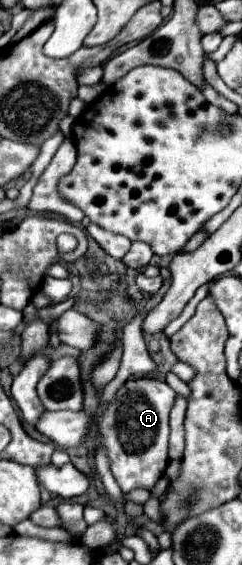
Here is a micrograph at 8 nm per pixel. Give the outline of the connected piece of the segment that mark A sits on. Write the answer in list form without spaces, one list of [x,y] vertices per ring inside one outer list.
[[[129,379],[115,395],[111,405],[107,407],[105,415],[99,423],[99,437],[97,445],[105,445],[109,449],[111,459],[111,471],[121,487],[123,493],[129,493],[133,489],[153,489],[155,483],[163,477],[167,467],[167,441],[169,441],[169,413],[173,409],[177,393],[161,379]]]

